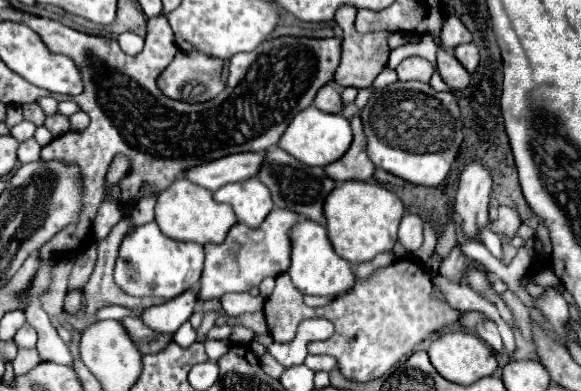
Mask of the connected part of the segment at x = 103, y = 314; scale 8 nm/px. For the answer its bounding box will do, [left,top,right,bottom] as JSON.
[96,305,139,321]

